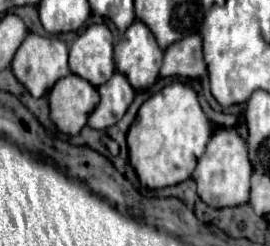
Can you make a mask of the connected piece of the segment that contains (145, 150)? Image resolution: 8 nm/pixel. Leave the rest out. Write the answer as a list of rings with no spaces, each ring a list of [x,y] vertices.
[[[171,83],[139,107],[139,113],[127,133],[129,161],[139,181],[149,189],[183,183],[191,177],[211,133],[213,127],[199,105],[197,93],[183,83]]]

